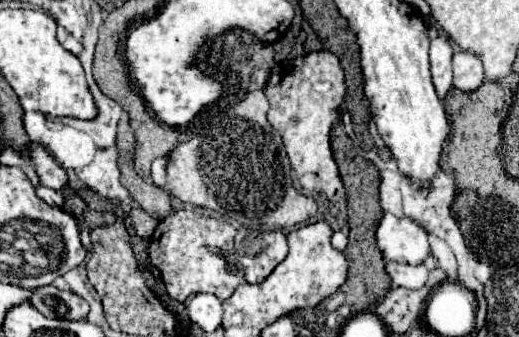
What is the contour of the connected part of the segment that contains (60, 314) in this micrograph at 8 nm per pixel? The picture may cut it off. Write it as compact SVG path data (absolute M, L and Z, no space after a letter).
M42 286L32 290L30 304L46 318L80 320L88 312L88 302L74 292L58 290L56 286Z

